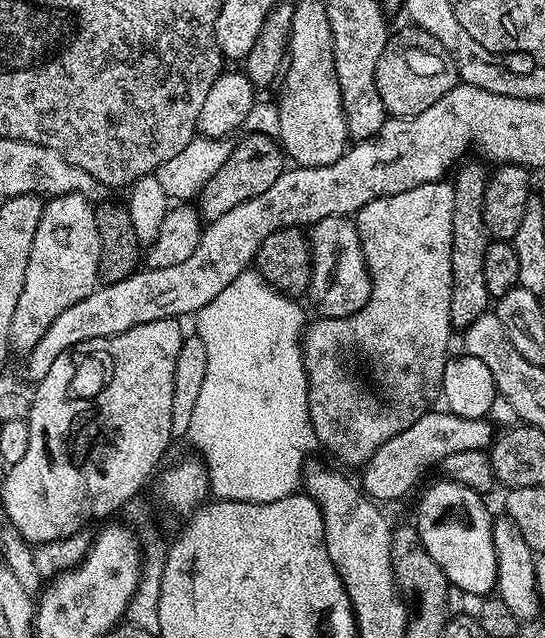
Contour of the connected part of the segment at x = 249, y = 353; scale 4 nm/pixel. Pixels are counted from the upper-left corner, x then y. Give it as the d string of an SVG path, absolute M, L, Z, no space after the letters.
M255 269L243 271L210 305L203 307L194 316L194 333L206 345L206 378L202 381L202 390L198 393L198 401L194 404L194 418L190 420L190 429L186 436L197 447L199 458L205 467L208 468L208 486L211 494L216 499L226 501L246 501L247 503L269 503L278 501L282 497L290 497L301 490L304 478L304 465L309 462L311 453L318 447L316 431L312 428L310 421L310 409L308 408L308 374L304 368L304 353L302 350L302 336L306 330L306 318L301 304L295 299L288 298L281 291L276 291L270 284L260 276Z

